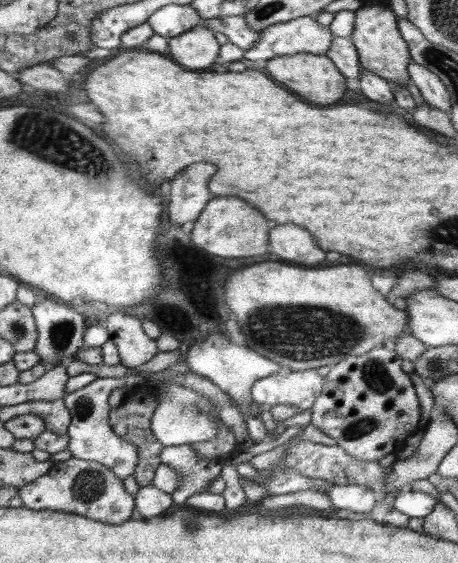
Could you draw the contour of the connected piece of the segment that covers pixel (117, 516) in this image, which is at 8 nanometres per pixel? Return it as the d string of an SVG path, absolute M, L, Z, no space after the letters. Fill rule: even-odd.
M72 456L65 461L53 462L47 474L39 476L31 484L19 487L17 496L22 506L31 510L63 511L105 524L121 524L131 519L135 508L134 496L125 491L123 482L109 467Z

